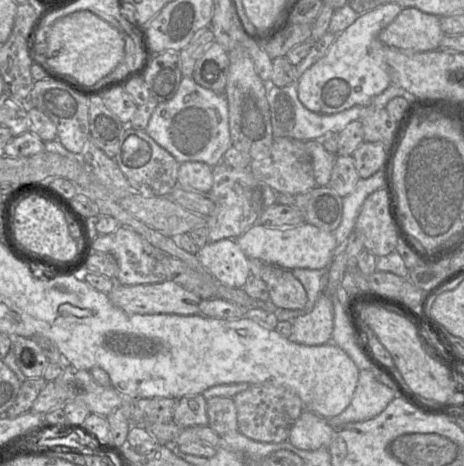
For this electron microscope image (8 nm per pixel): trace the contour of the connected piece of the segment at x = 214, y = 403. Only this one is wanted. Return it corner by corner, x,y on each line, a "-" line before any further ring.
212,397
206,402
208,426
218,435
237,432
237,409
232,398

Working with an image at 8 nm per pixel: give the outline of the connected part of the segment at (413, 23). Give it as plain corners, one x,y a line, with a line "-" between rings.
411,7
402,9
378,37
386,46
401,51
426,52
438,50
444,36
440,17

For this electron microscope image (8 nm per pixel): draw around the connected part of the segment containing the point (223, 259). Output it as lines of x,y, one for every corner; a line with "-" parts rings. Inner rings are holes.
235,239
207,242
196,253
200,263
221,284
242,288
249,277
249,259

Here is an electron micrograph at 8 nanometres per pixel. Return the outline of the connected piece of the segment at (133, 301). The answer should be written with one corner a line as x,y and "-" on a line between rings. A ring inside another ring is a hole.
171,280
131,286
117,284
115,281
115,286
107,295
115,306
132,314
196,315
199,314
199,303
202,300
194,293

